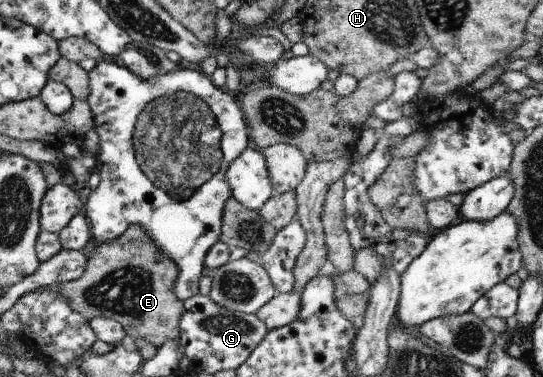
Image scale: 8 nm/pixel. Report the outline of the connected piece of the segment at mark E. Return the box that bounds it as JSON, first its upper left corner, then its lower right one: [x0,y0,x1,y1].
[39,225,184,348]

